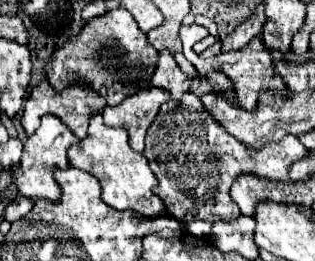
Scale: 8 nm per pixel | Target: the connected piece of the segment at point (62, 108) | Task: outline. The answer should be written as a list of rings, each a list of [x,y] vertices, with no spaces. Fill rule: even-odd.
[[[43,81],[39,83],[29,99],[25,101],[25,107],[23,107],[23,115],[21,115],[21,123],[23,123],[23,129],[27,135],[33,135],[35,129],[39,127],[39,119],[49,113],[49,115],[55,115],[63,121],[69,121],[69,127],[73,129],[73,133],[87,133],[87,125],[89,125],[89,119],[93,115],[97,115],[97,111],[103,111],[107,107],[107,101],[93,89],[85,89],[85,87],[69,87],[69,89],[63,89],[63,93],[57,93],[49,81]]]

